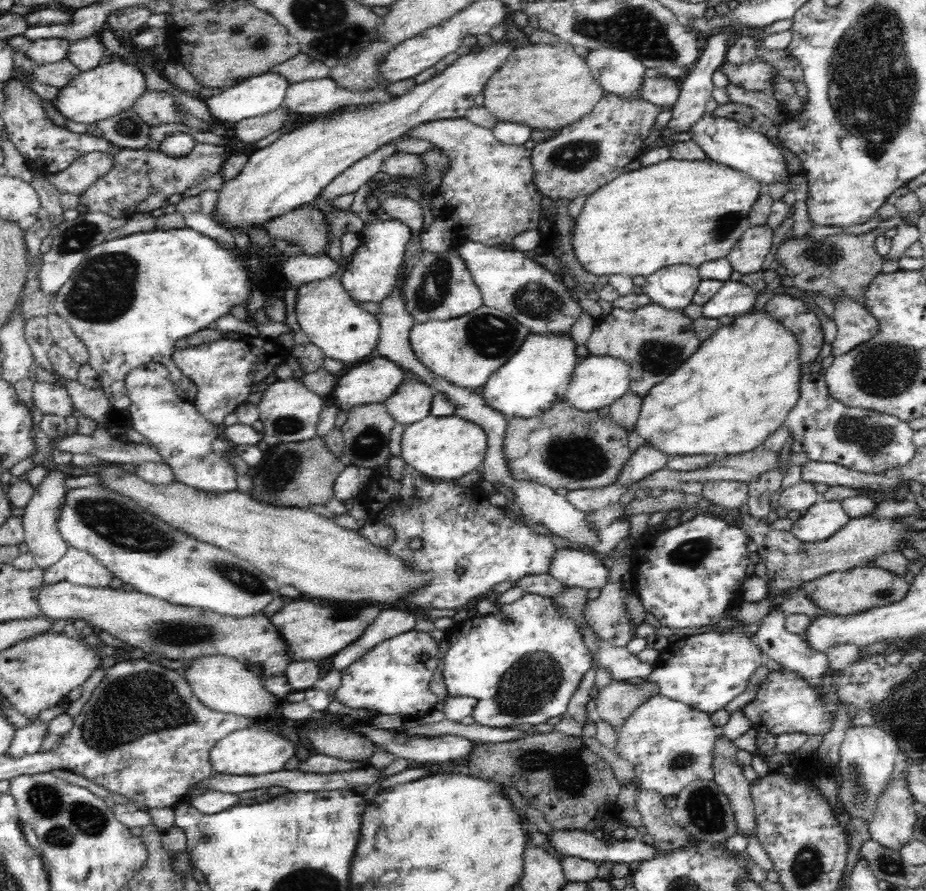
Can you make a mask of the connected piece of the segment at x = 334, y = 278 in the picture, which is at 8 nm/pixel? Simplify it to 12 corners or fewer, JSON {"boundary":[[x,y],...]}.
{"boundary":[[338,269],[300,285],[294,312],[308,342],[354,366],[381,327]]}

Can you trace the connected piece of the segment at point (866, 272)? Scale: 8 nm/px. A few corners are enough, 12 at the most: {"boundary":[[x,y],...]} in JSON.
{"boundary":[[860,235],[791,236],[775,260],[799,290],[863,304],[882,273],[876,237]]}

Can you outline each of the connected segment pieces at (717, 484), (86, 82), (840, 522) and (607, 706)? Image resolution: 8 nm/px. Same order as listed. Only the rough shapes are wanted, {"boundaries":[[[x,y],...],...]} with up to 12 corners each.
{"boundaries":[[[736,480],[705,482],[701,495],[724,508],[746,506],[749,486]],[[114,57],[78,74],[50,101],[66,121],[117,116],[148,91]],[[821,500],[802,512],[790,532],[822,543],[849,520],[841,501]],[[612,680],[595,698],[595,718],[616,728],[657,689]]]}

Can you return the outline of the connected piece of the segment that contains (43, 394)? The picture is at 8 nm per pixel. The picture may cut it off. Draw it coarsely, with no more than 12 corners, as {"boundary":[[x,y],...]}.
{"boundary":[[35,380],[32,406],[39,414],[70,416],[68,389]]}

